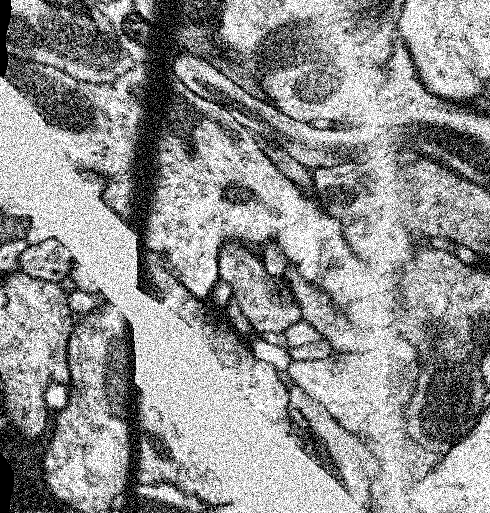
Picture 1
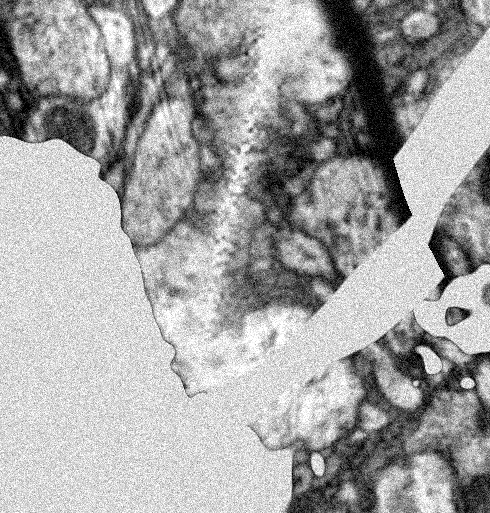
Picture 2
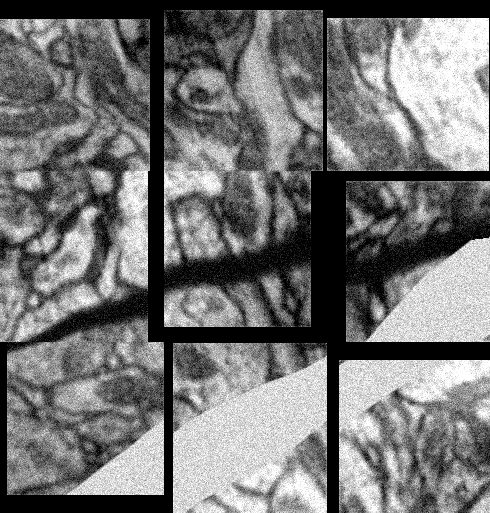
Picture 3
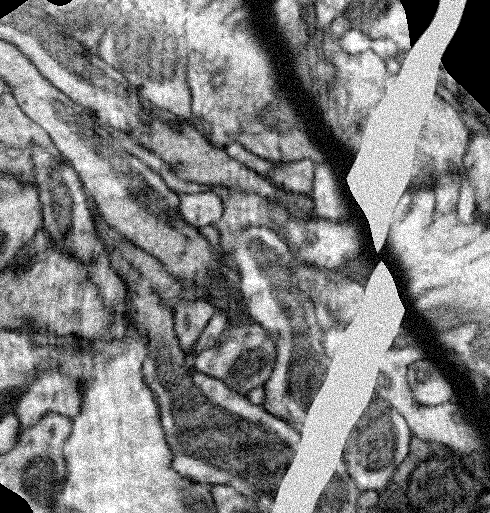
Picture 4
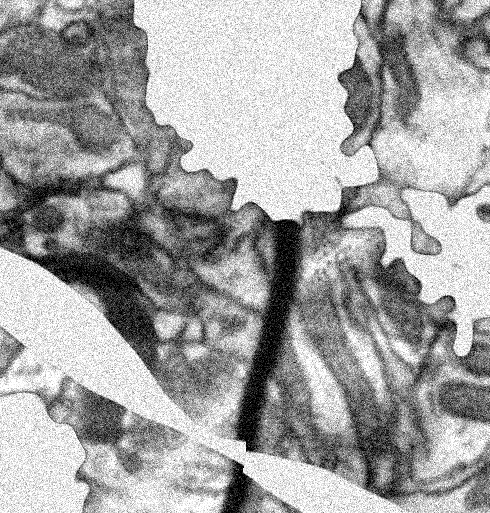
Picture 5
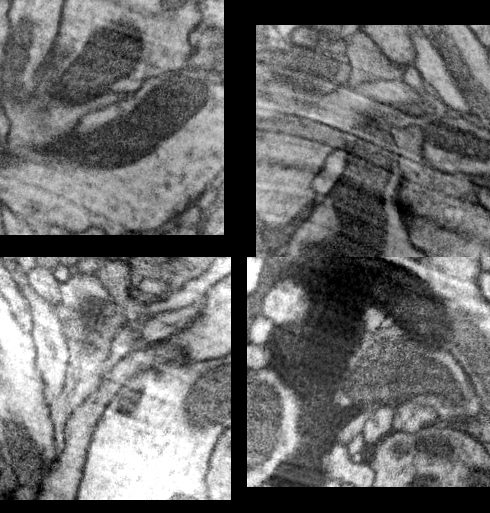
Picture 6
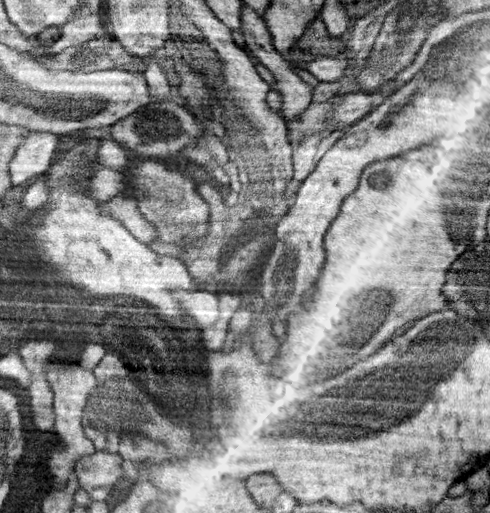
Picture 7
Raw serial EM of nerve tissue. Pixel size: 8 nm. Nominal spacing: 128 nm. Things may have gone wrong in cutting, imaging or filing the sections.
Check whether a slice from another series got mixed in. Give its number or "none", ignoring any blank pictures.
2

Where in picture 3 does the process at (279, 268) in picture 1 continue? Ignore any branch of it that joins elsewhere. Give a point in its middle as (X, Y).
(268, 133)

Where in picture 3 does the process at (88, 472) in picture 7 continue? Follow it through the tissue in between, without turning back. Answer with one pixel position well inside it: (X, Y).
(251, 506)

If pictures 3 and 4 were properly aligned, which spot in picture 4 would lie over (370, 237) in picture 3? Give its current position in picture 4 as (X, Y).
(189, 331)

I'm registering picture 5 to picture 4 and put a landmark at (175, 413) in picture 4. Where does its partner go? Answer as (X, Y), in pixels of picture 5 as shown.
(372, 133)

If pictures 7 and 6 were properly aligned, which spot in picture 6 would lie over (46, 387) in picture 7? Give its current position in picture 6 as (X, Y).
(303, 359)

